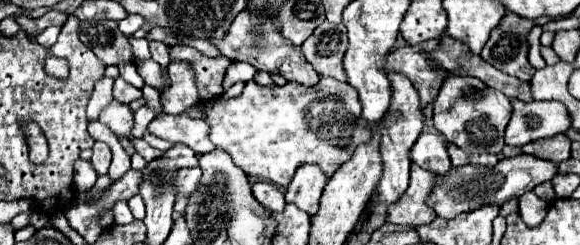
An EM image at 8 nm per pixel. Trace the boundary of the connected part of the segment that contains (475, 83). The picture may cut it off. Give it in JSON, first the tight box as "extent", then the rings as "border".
{"extent":[433,75,511,155],"border":[[[449,75],[433,103],[435,129],[463,151],[481,151],[499,155],[503,149],[503,133],[511,119],[511,99],[501,91],[485,87],[477,77]]]}

